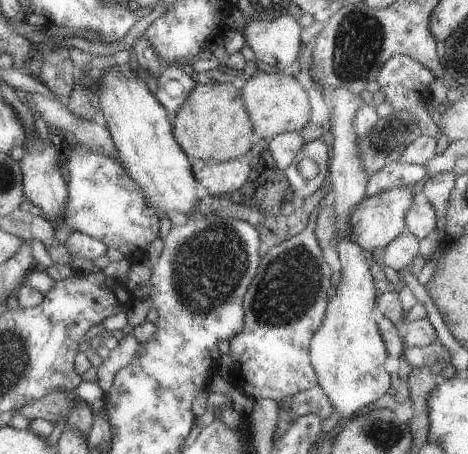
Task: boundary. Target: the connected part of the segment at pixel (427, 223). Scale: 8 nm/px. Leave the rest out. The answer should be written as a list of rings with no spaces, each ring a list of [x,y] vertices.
[[[423,191],[416,194],[413,206],[406,216],[406,228],[417,236],[419,240],[423,240],[429,236],[435,226],[437,226],[438,218],[435,207],[429,202],[429,198],[423,194]]]

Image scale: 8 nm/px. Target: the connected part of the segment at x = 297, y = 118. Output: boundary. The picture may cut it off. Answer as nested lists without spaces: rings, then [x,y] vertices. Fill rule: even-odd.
[[[257,71],[252,76],[240,77],[241,100],[252,117],[253,128],[260,143],[268,143],[270,139],[286,133],[303,130],[311,123],[311,104],[309,92],[299,84],[297,78],[289,72],[278,71],[264,73]]]

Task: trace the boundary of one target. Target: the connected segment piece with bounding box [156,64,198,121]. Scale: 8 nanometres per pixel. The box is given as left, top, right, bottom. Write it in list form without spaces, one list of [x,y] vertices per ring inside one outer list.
[[[170,64],[157,78],[156,98],[168,110],[174,121],[189,95],[197,87],[195,78],[183,72],[180,64]]]

